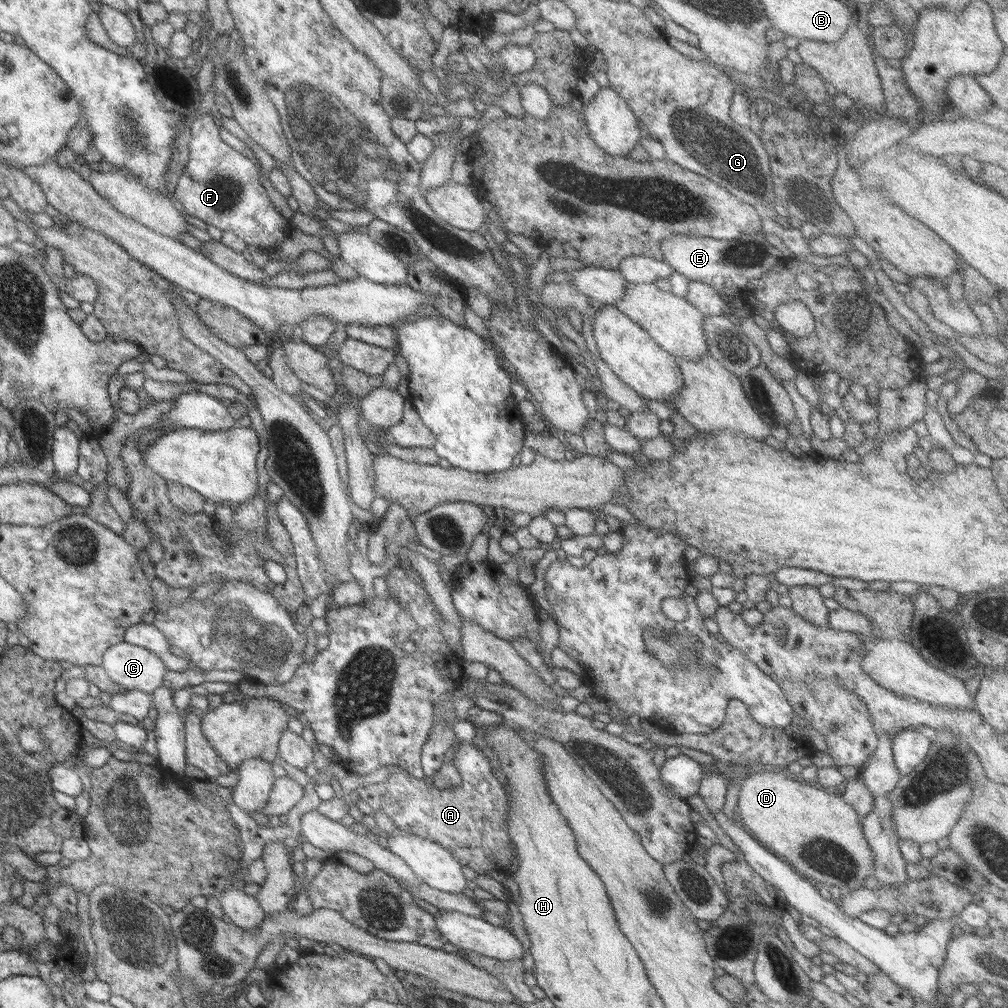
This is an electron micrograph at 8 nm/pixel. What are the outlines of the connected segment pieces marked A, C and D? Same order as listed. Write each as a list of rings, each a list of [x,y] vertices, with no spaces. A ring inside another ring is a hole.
[[[468,742],[457,744],[453,748],[453,758],[450,761],[460,776],[456,786],[449,790],[439,790],[429,781],[429,778],[413,778],[407,774],[397,773],[395,766],[391,766],[391,775],[387,779],[379,780],[377,783],[367,784],[363,790],[368,794],[366,802],[374,812],[379,811],[391,819],[395,832],[393,834],[409,834],[419,838],[427,839],[445,850],[461,865],[471,868],[477,874],[483,872],[504,872],[505,867],[510,864],[514,854],[512,844],[507,831],[507,803],[506,794],[502,784],[491,772],[487,758],[483,752]]]
[[[119,641],[103,652],[100,667],[124,690],[137,690],[147,695],[162,686],[166,674],[166,668],[156,654],[125,641]]]
[[[776,770],[752,771],[743,778],[741,785],[738,785],[734,816],[749,837],[817,886],[837,886],[854,891],[861,887],[867,878],[873,877],[872,854],[862,836],[858,814],[841,796],[819,788],[814,783],[793,781],[785,777],[785,772]]]

